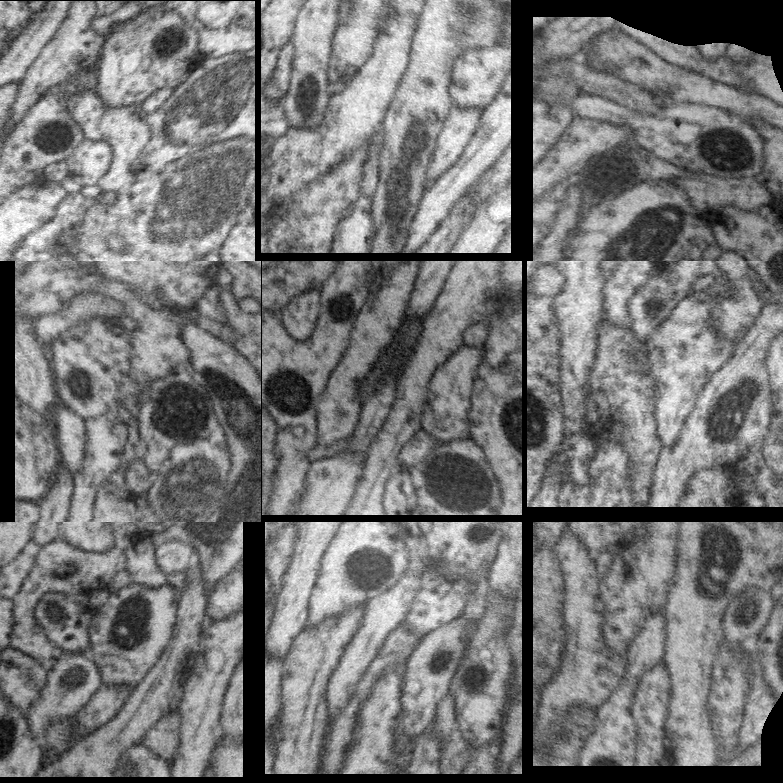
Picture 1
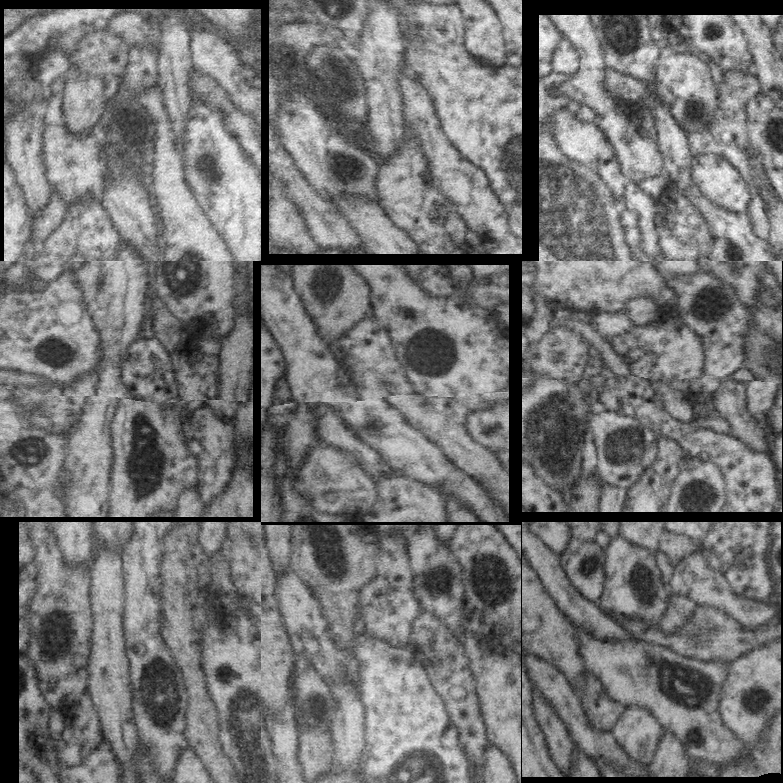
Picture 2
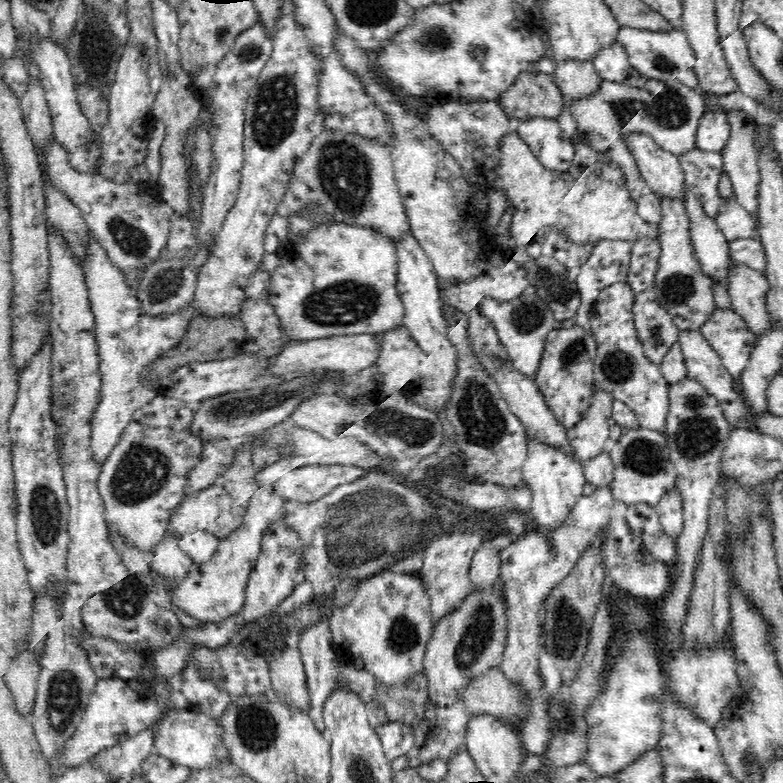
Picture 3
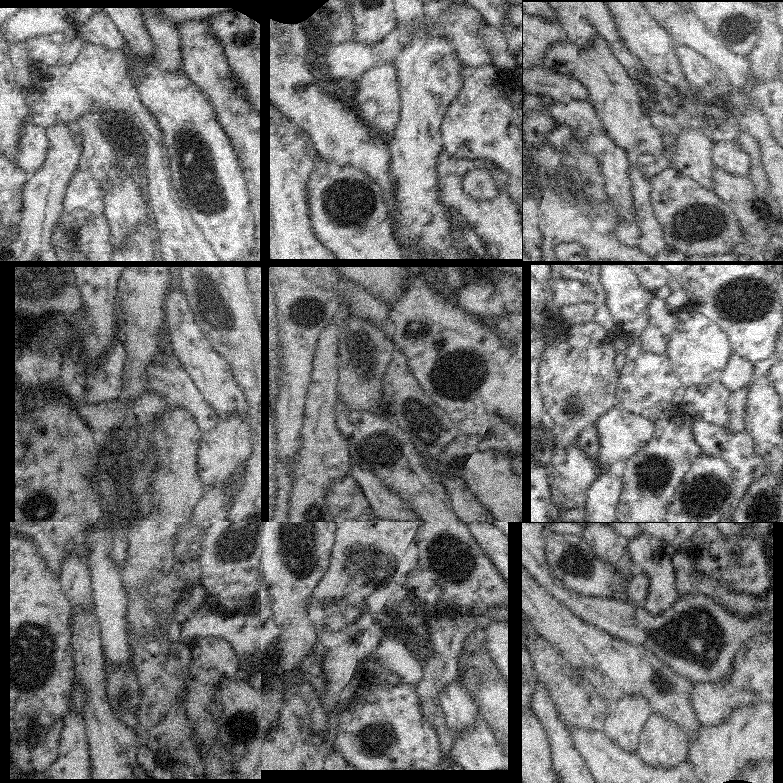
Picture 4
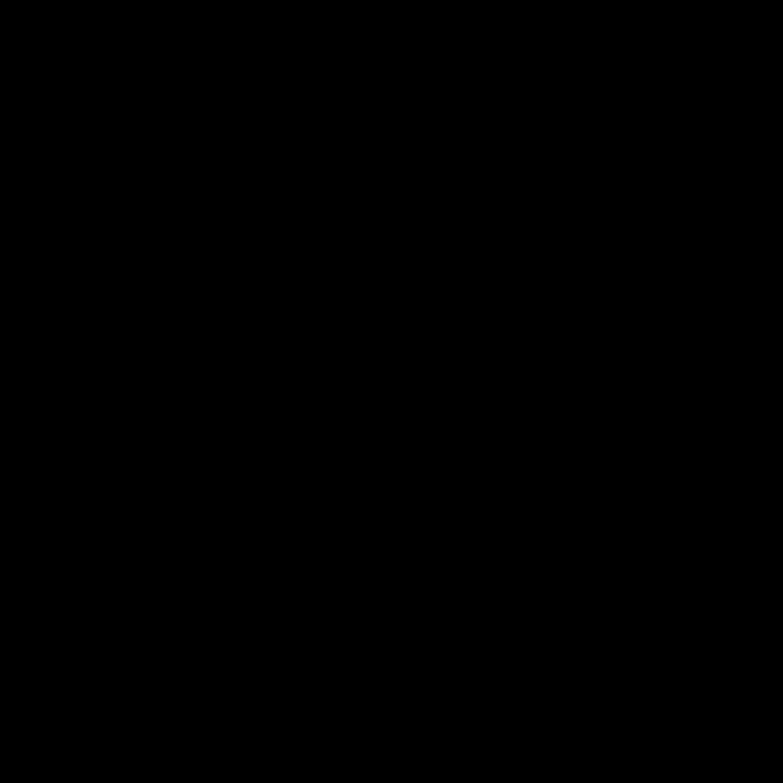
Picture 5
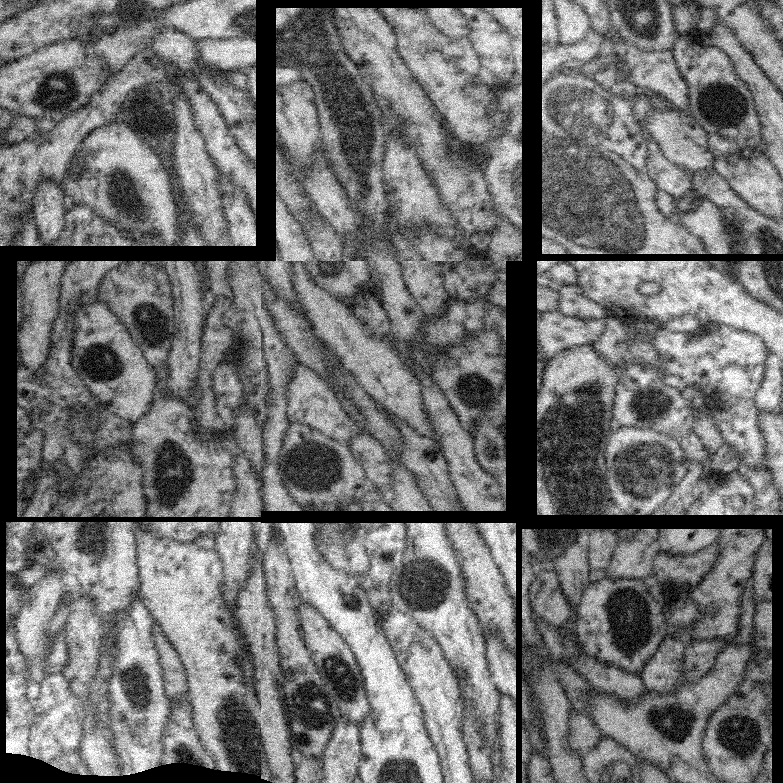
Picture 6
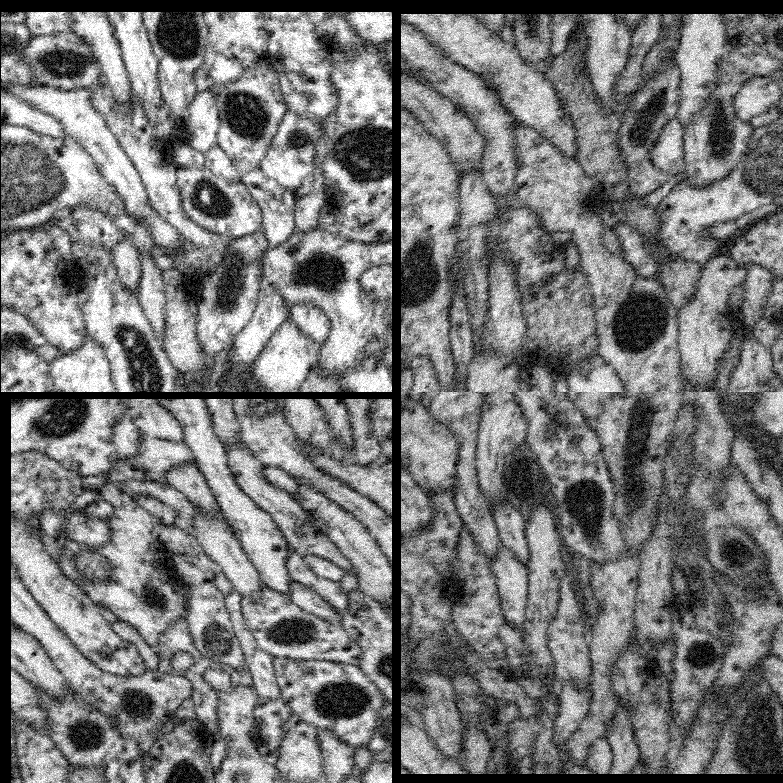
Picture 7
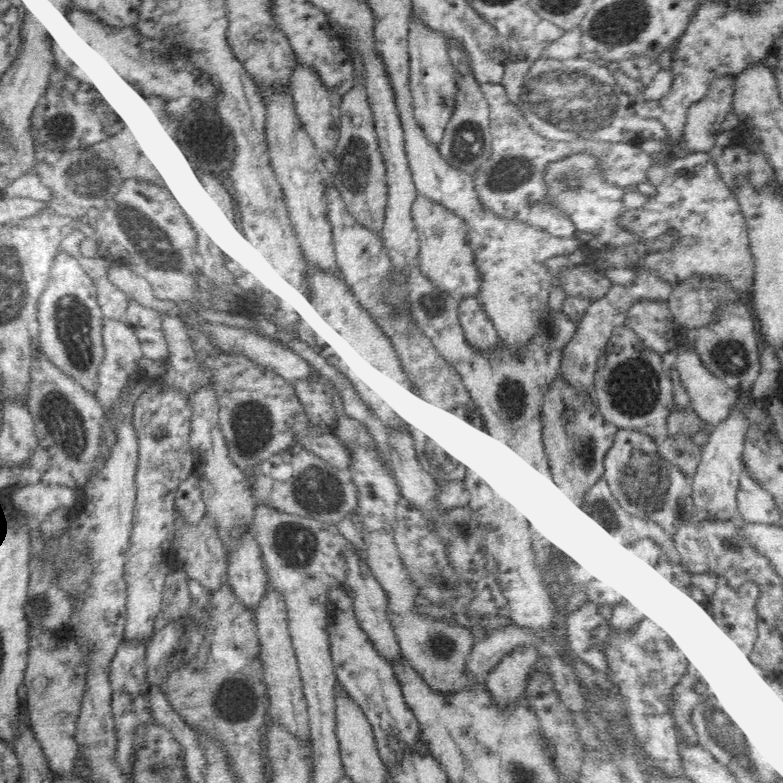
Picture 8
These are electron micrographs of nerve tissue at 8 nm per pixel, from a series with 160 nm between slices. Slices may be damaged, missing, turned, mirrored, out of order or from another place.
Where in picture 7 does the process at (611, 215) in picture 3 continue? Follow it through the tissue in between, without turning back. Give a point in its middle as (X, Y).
(144, 596)

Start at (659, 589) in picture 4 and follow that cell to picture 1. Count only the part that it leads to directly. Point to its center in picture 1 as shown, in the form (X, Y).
(71, 682)

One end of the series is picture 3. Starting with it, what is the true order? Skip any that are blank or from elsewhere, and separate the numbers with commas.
3, 7, 4, 2, 6, 1, 8

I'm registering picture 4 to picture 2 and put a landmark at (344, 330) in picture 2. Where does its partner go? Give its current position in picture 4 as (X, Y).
(375, 365)

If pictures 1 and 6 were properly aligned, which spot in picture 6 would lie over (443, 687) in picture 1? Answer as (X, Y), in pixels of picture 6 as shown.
(346, 722)

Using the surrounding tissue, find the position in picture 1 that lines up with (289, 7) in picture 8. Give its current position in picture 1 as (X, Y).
(501, 26)

